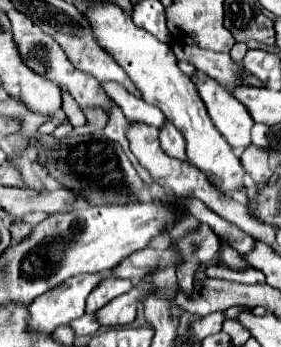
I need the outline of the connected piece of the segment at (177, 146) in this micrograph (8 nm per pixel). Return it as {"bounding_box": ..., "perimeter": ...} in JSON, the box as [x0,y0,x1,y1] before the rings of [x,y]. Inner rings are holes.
{"bounding_box":[159,121,187,161],"perimeter":[[[165,121],[163,127],[159,129],[159,141],[161,141],[161,149],[163,149],[169,157],[187,161],[187,155],[185,155],[185,139],[183,139],[183,135],[175,129],[175,125],[173,125],[171,121]]]}

